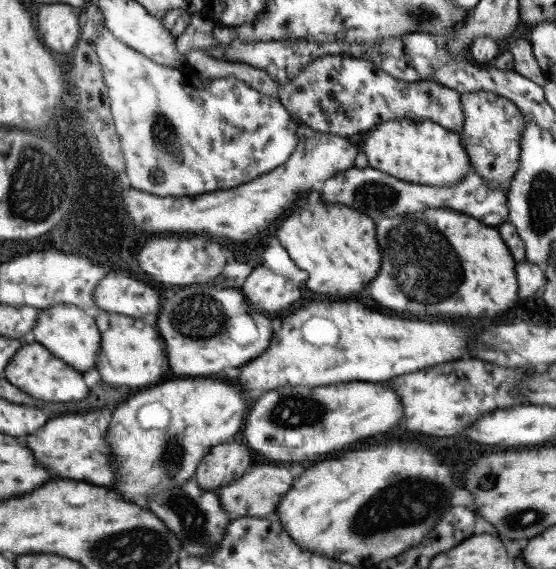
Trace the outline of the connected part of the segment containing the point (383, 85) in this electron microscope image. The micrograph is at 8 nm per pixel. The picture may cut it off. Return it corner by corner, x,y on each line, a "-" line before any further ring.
324,55
307,63
288,83
278,84
277,93
279,102
286,111
298,116
298,125
344,137
365,133
375,127
375,124
390,119
430,119
447,130
458,133
463,122
460,94
457,91
444,87
432,79
416,82
394,79
386,75
384,71
376,69
365,59
354,59
348,56

